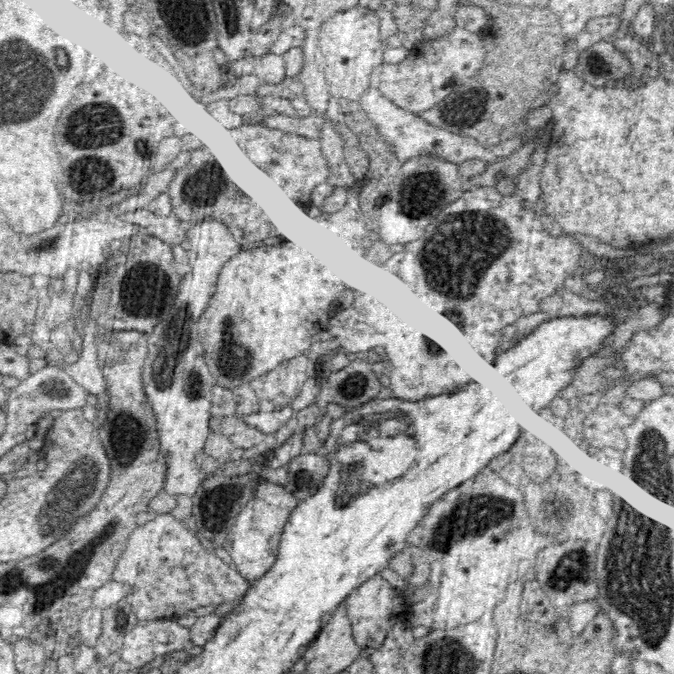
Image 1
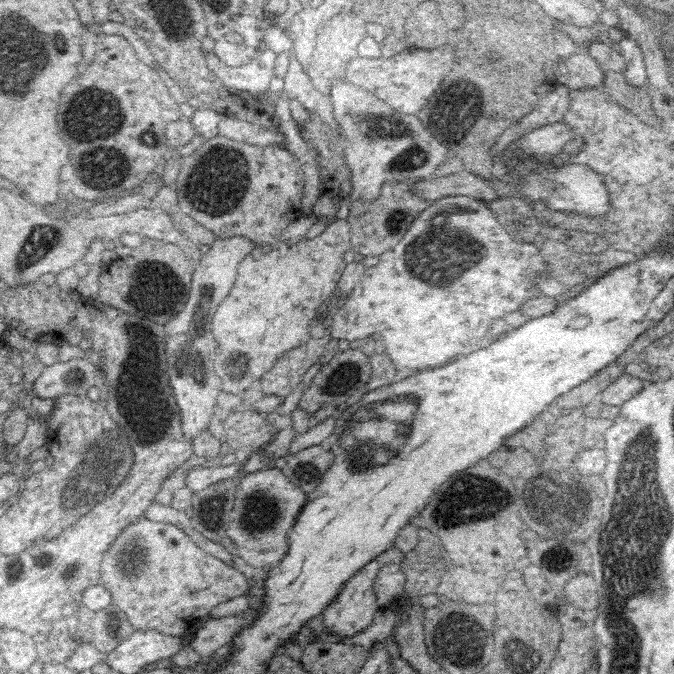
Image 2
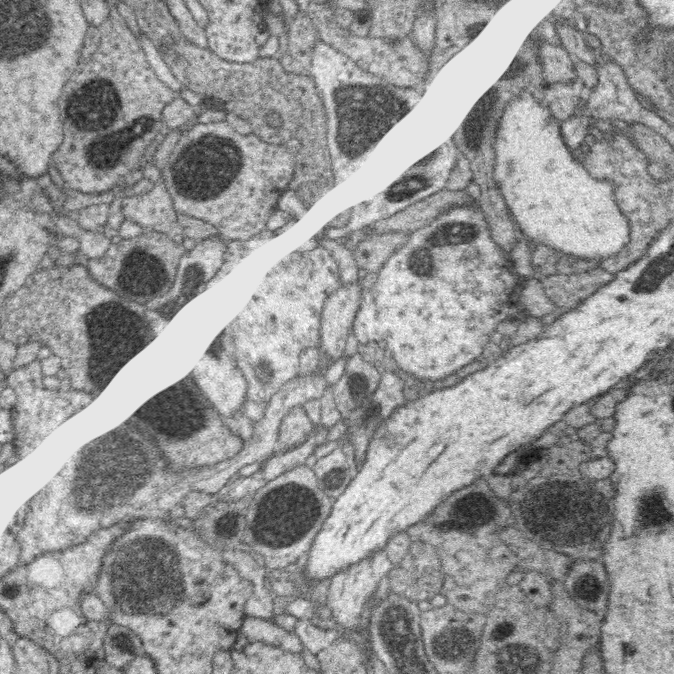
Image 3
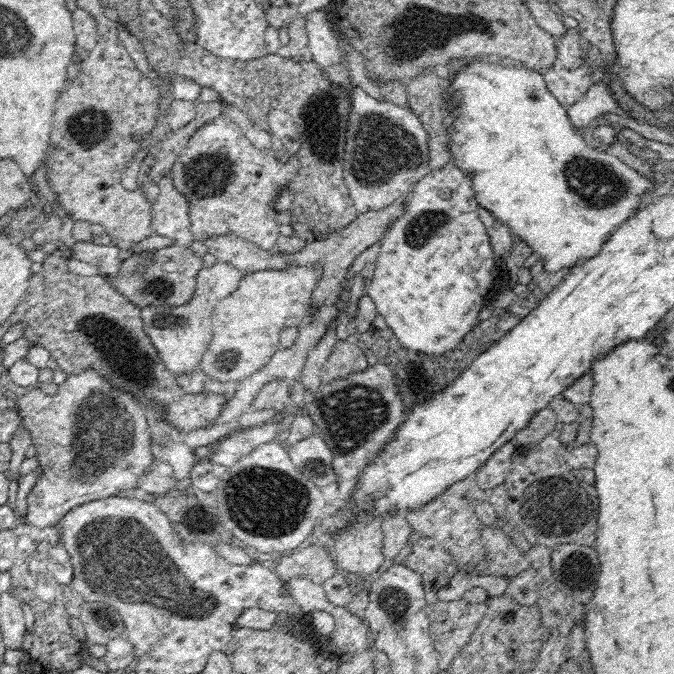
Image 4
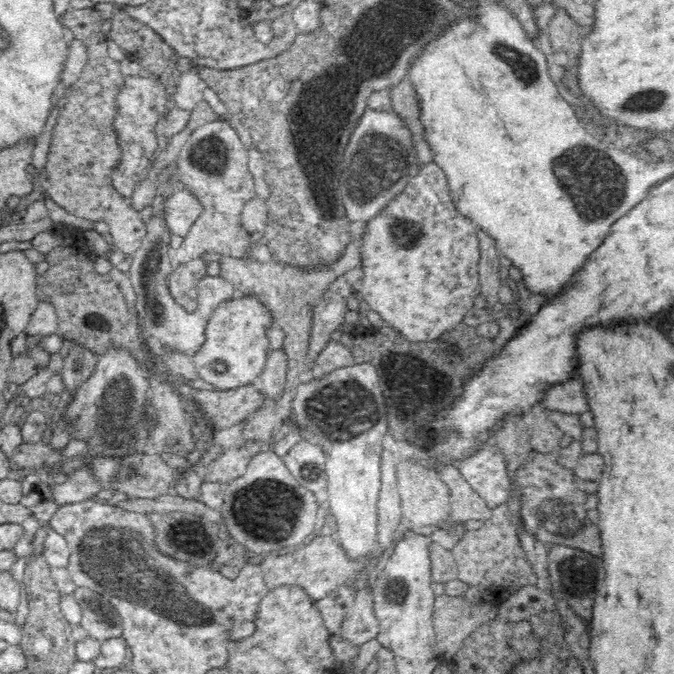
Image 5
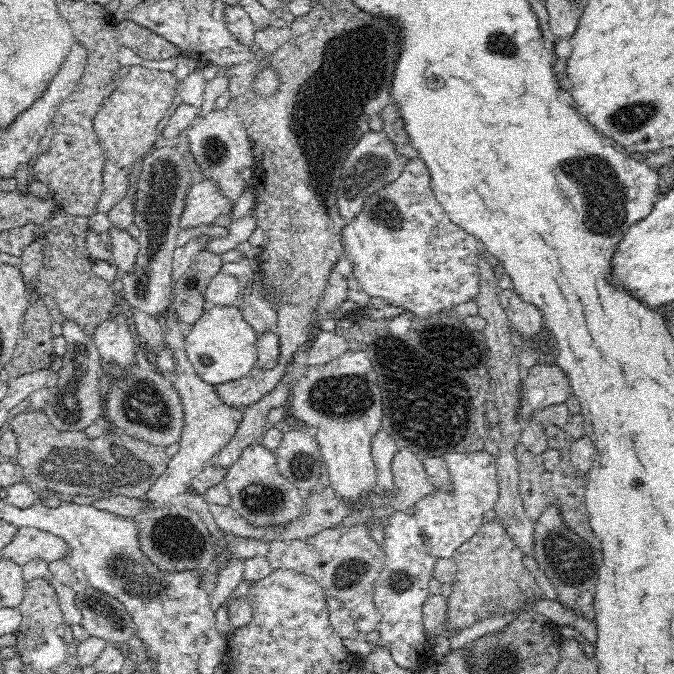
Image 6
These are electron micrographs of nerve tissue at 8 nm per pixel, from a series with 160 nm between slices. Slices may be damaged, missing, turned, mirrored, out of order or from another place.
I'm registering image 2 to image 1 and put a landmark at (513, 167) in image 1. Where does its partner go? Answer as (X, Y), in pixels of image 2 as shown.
(507, 174)

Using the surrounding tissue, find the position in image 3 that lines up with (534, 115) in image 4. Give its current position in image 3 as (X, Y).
(542, 124)

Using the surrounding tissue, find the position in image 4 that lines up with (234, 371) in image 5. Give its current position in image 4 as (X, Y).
(233, 363)

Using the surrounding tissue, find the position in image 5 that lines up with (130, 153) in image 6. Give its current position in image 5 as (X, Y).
(129, 155)

